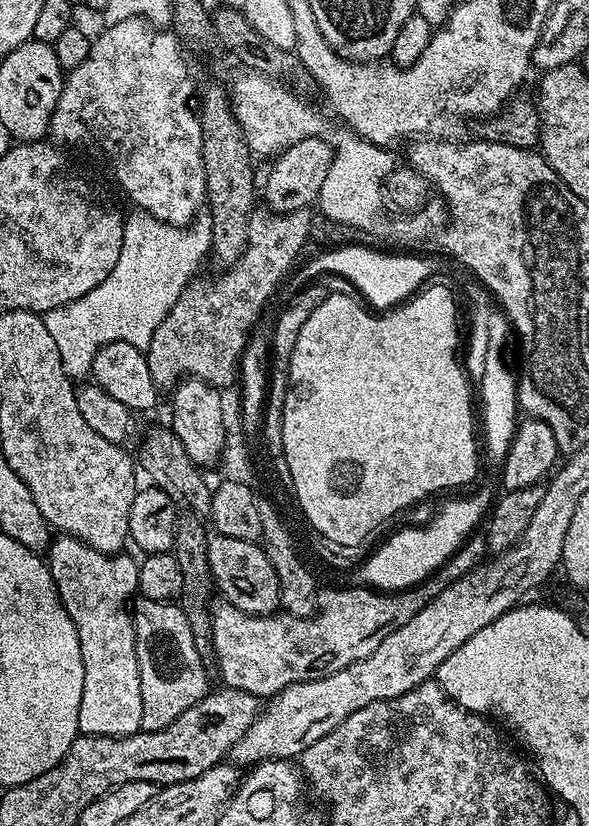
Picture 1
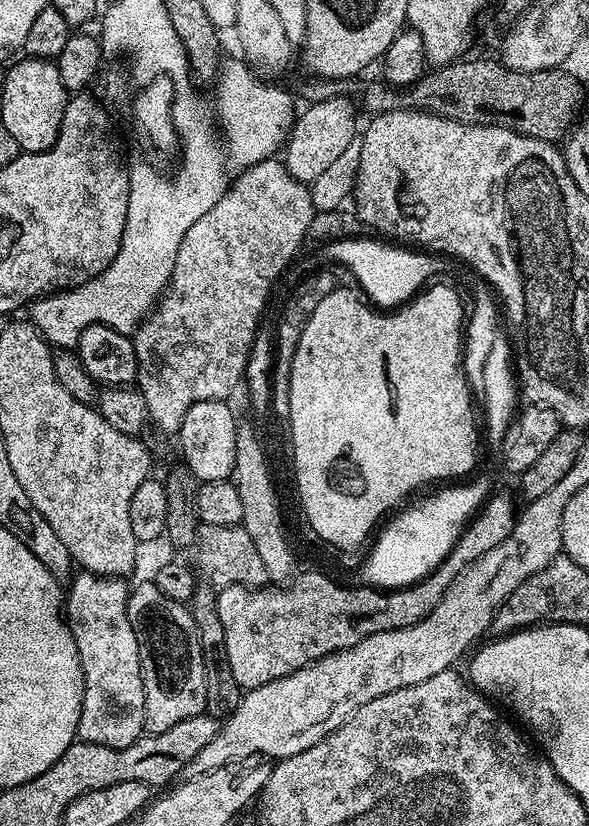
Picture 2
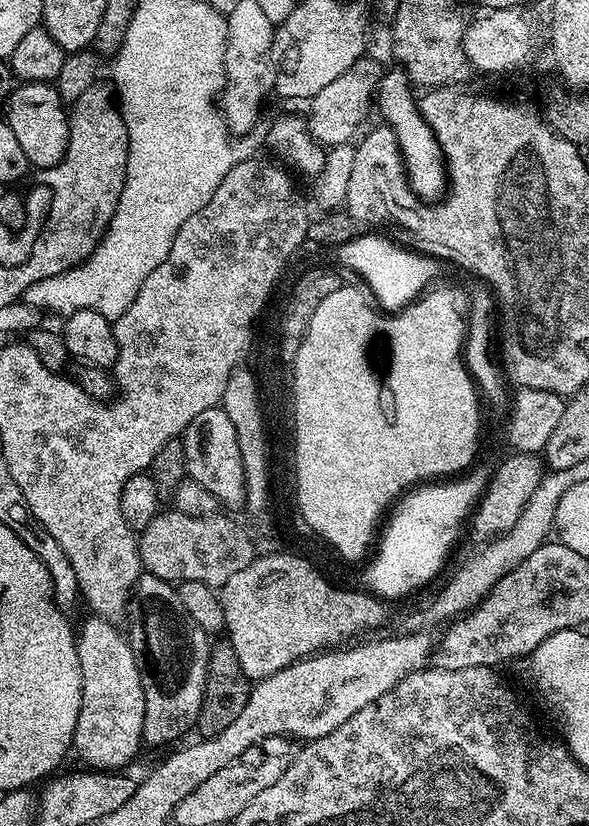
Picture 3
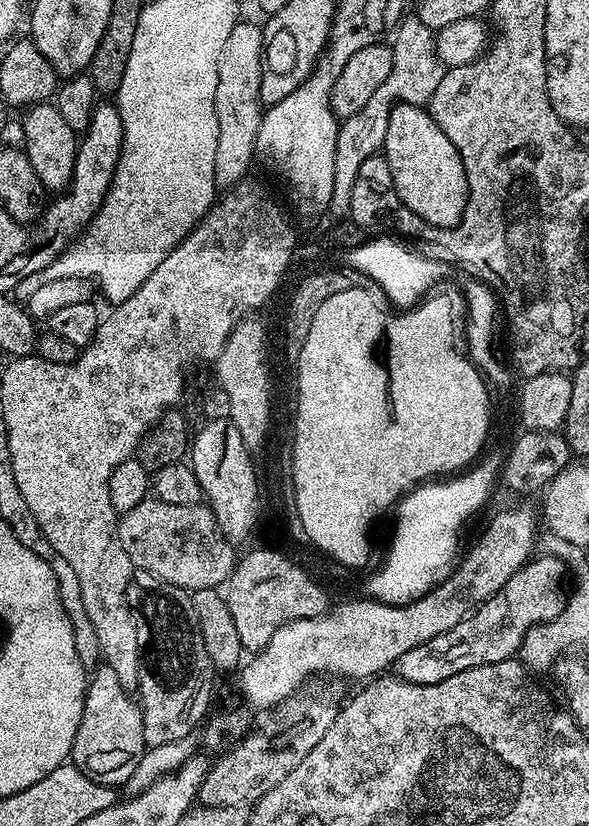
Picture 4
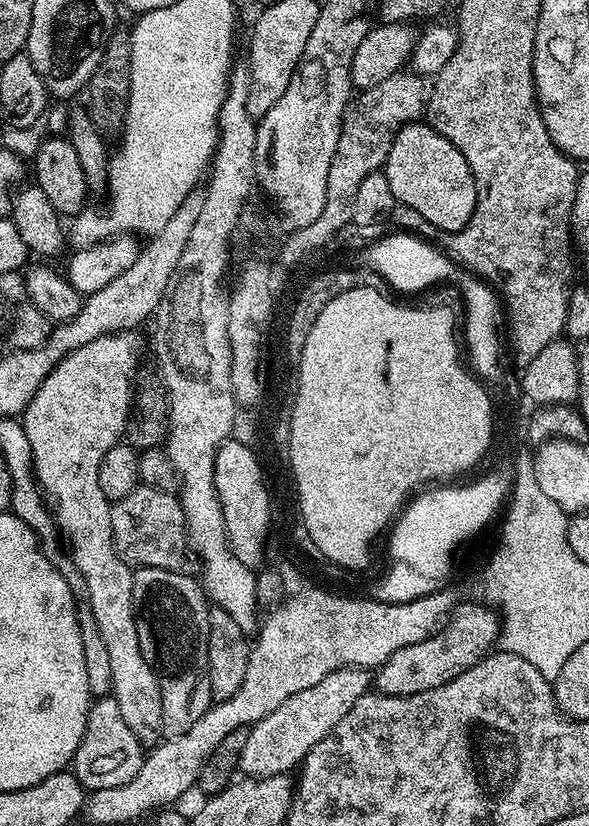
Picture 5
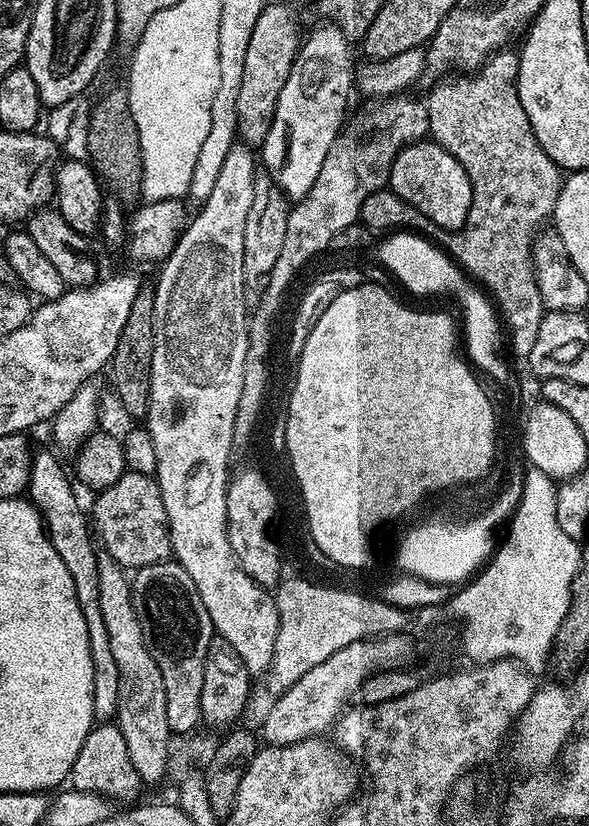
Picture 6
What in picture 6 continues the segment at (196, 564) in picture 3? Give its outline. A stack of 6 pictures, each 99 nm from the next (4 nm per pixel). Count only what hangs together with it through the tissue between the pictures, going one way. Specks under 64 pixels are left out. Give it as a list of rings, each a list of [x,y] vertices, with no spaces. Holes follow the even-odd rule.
[[[125,471],[114,486],[95,493],[96,501],[90,508],[90,520],[95,535],[100,535],[99,543],[104,543],[103,551],[125,570],[145,568],[151,564],[160,564],[172,556],[172,542],[166,506],[162,506],[162,494],[155,479],[146,474]]]

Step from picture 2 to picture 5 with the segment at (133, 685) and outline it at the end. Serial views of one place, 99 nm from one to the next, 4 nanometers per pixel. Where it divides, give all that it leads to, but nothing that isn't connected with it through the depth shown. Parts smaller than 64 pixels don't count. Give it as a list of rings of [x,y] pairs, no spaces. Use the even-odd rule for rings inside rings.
[[[109,694],[93,699],[88,709],[82,742],[70,765],[71,771],[85,789],[122,786],[122,782],[130,782],[130,778],[138,774],[145,755],[145,745],[141,744],[138,738],[134,738],[134,730],[126,726],[122,713],[118,711],[118,702],[115,698]]]

